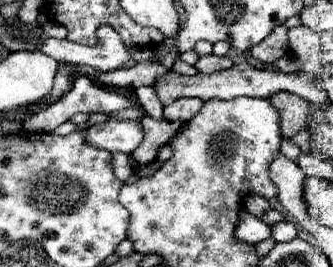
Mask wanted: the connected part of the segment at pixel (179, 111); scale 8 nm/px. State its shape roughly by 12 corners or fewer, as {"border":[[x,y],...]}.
{"border":[[181,99],[167,105],[165,121],[187,123],[203,103]]}

